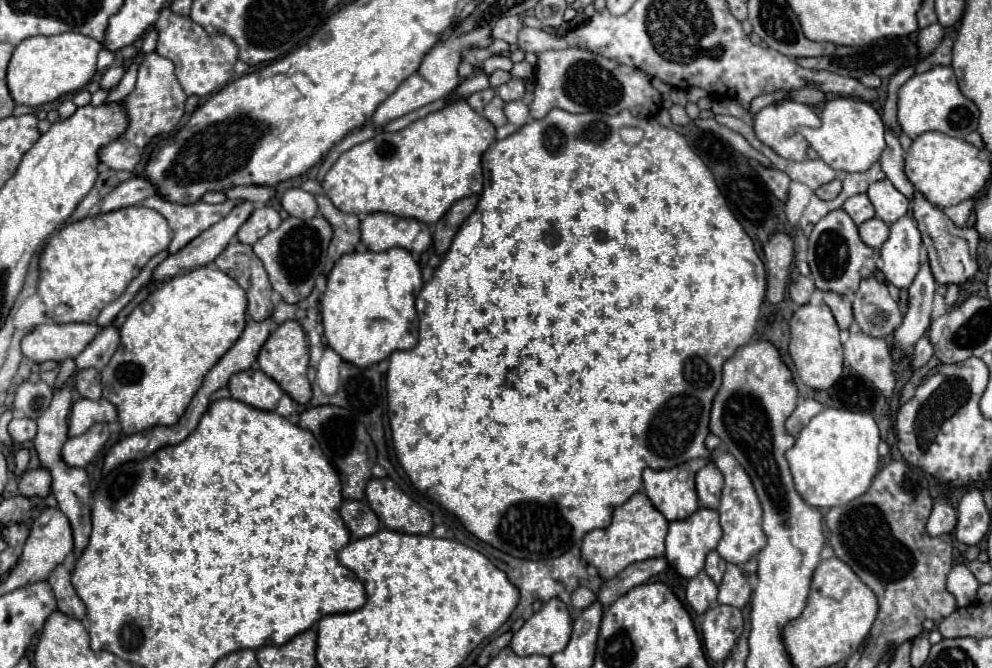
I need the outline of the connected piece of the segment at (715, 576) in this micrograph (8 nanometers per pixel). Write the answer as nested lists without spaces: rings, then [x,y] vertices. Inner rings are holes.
[[[714,550],[714,552],[710,552],[708,554],[708,558],[706,558],[706,574],[716,582],[716,584],[720,584],[720,580],[722,580],[722,576],[724,576],[724,570],[726,570],[726,562],[718,556],[718,552]]]

